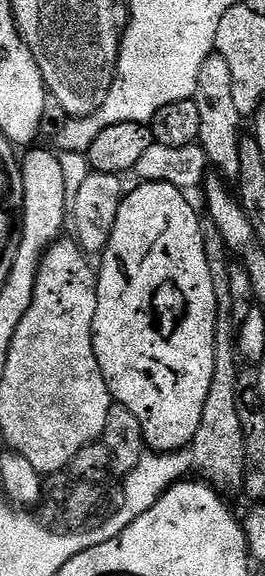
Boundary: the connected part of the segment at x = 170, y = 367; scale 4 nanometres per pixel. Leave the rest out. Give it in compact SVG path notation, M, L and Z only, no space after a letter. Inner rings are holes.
M149 182L136 184L136 189L126 194L123 198L123 202L119 204L119 210L117 211L117 223L113 223L113 235L109 235L109 243L103 249L101 254L101 260L103 262L97 265L97 315L93 315L93 347L95 348L95 354L97 355L97 363L101 367L101 375L105 375L105 383L109 387L111 392L112 402L121 407L129 407L129 411L133 411L133 415L137 418L137 423L141 423L141 431L145 435L147 440L148 450L157 453L177 453L181 449L188 448L191 440L194 439L197 429L201 422L201 413L204 410L205 399L208 398L210 383L213 380L214 371L214 324L217 323L217 298L213 289L213 278L209 273L209 265L206 262L205 255L205 243L203 242L201 217L195 214L193 206L187 202L188 194L182 189L173 187L169 183Z

